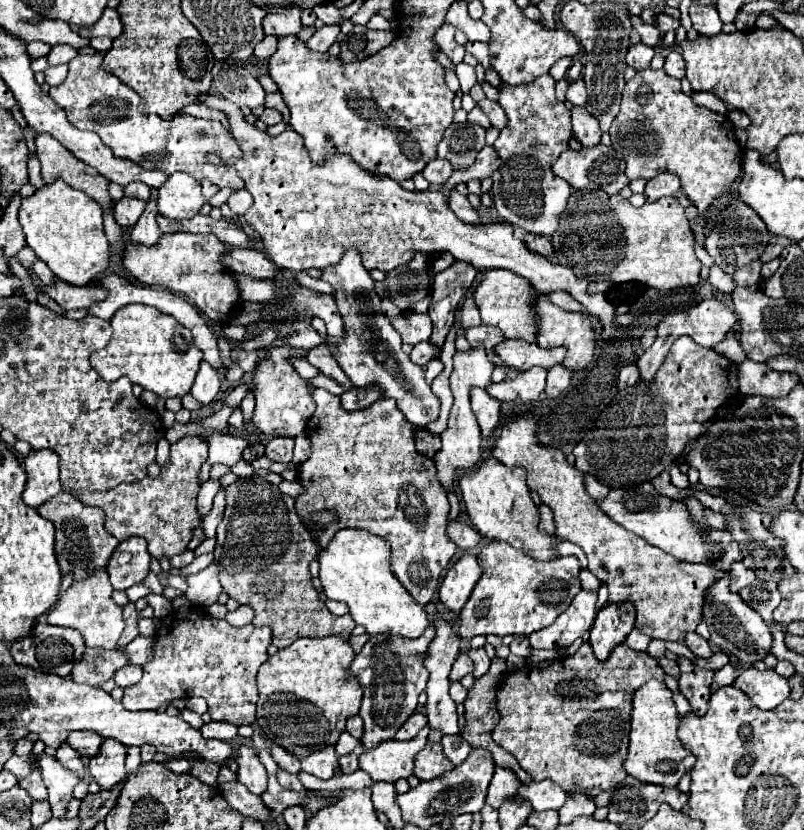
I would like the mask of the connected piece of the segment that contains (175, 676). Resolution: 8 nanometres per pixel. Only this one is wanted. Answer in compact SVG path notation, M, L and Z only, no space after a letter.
M198 608L188 612L170 612L164 620L160 620L160 628L156 634L154 656L148 664L144 664L144 676L138 684L128 686L124 690L122 706L128 710L156 710L162 702L170 702L174 698L202 696L208 702L208 714L214 722L228 722L234 726L252 724L256 720L256 672L268 660L268 644L270 644L270 628L256 628L252 624L236 628L226 620L216 620L208 614L202 614Z

